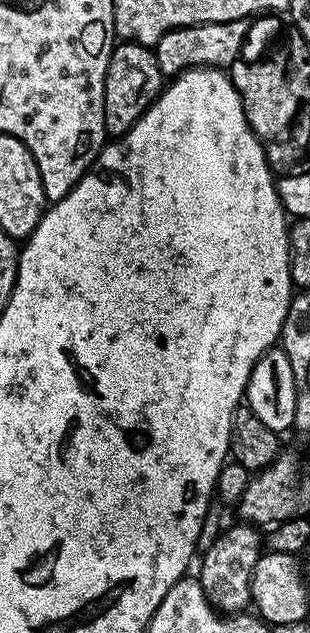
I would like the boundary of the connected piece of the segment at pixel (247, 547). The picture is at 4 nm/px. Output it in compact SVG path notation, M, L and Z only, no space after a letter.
M238 524L223 530L207 546L207 551L198 559L197 577L205 592L207 602L213 609L226 616L244 613L251 606L251 577L253 568L257 568L257 560L264 549L265 542L251 524Z

